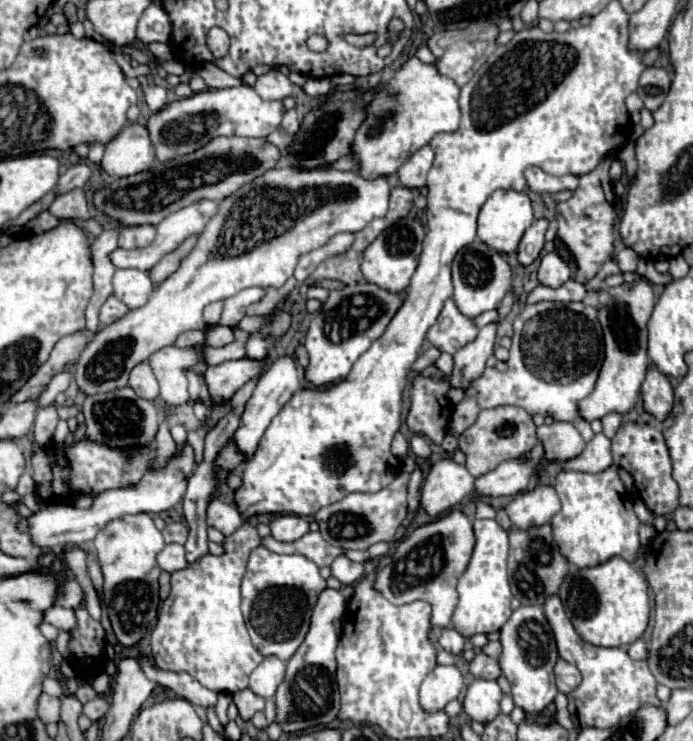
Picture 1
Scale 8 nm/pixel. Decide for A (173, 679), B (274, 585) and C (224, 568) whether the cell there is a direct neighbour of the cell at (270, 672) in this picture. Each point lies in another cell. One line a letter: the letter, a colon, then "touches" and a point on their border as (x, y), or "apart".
A: apart
B: touches (277, 657)
C: touches (252, 671)

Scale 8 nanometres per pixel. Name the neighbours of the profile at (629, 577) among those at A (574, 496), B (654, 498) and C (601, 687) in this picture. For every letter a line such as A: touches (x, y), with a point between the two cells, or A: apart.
A: touches (603, 562)
B: apart
C: touches (579, 634)

